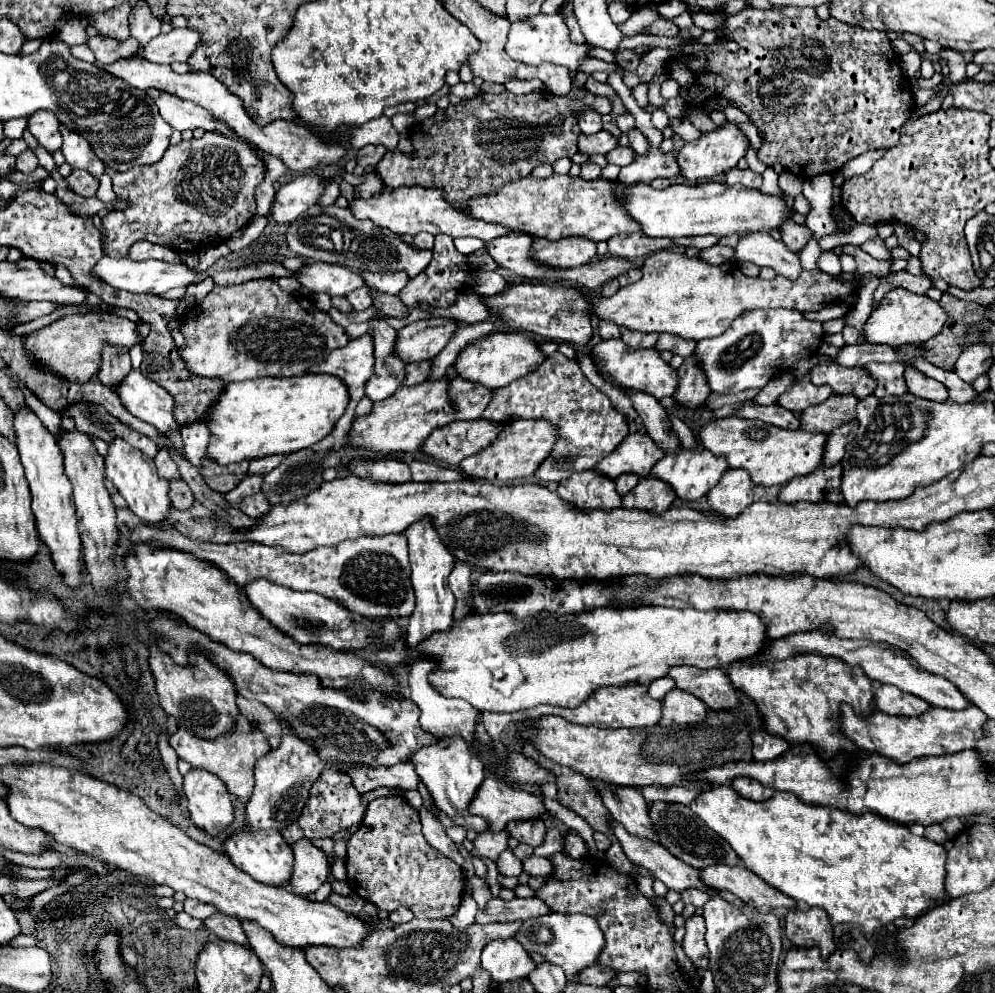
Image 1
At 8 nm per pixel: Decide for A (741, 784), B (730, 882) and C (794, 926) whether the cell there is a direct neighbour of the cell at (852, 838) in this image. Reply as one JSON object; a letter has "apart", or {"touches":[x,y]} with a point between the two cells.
{"A":{"touches":[749,798]},"B":{"touches":[770,884]},"C":{"touches":[824,910]}}

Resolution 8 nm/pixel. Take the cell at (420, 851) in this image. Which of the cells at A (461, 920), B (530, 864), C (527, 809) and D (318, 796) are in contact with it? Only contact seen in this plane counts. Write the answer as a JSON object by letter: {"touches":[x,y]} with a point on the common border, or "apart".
{"A":{"touches":[458,908]},"B":"apart","C":"apart","D":{"touches":[364,814]}}

